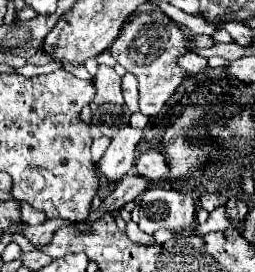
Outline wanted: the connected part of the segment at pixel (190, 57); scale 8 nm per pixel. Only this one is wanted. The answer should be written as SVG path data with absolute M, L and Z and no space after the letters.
M187 52L179 58L179 66L187 72L187 74L199 74L207 68L207 58L195 54L195 52Z

